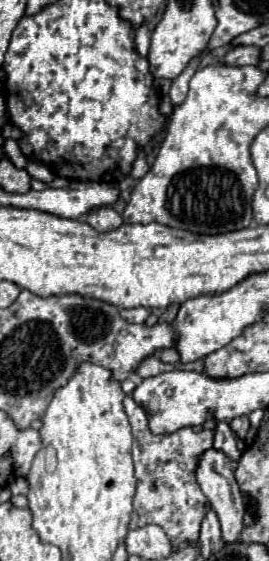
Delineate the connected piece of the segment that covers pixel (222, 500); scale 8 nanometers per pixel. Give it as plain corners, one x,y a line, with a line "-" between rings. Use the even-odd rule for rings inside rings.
209,449
201,455
199,459
199,467
197,467
197,483
199,487
203,489
205,497
209,499
211,503
211,509
217,513
219,517
219,523
221,523
221,539
225,545
233,545
233,543
239,543
239,537
241,537
241,531
245,529
243,525
243,515
245,515
245,509
243,509
243,493
235,481
235,467
237,463
229,461
223,453
217,453
215,449

